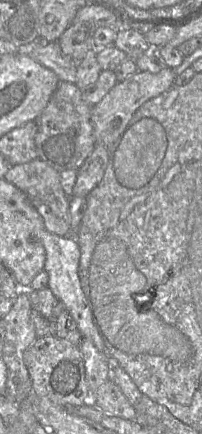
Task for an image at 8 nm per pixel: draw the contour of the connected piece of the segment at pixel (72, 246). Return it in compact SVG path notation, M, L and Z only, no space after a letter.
M42 229L39 232L33 232L30 240L41 243L45 249L46 258L43 270L48 274L48 287L52 293L64 304L65 310L76 322L82 337L91 340L98 350L105 352L105 344L98 333L91 309L81 287L78 274L80 248L76 239L58 236L46 229Z

